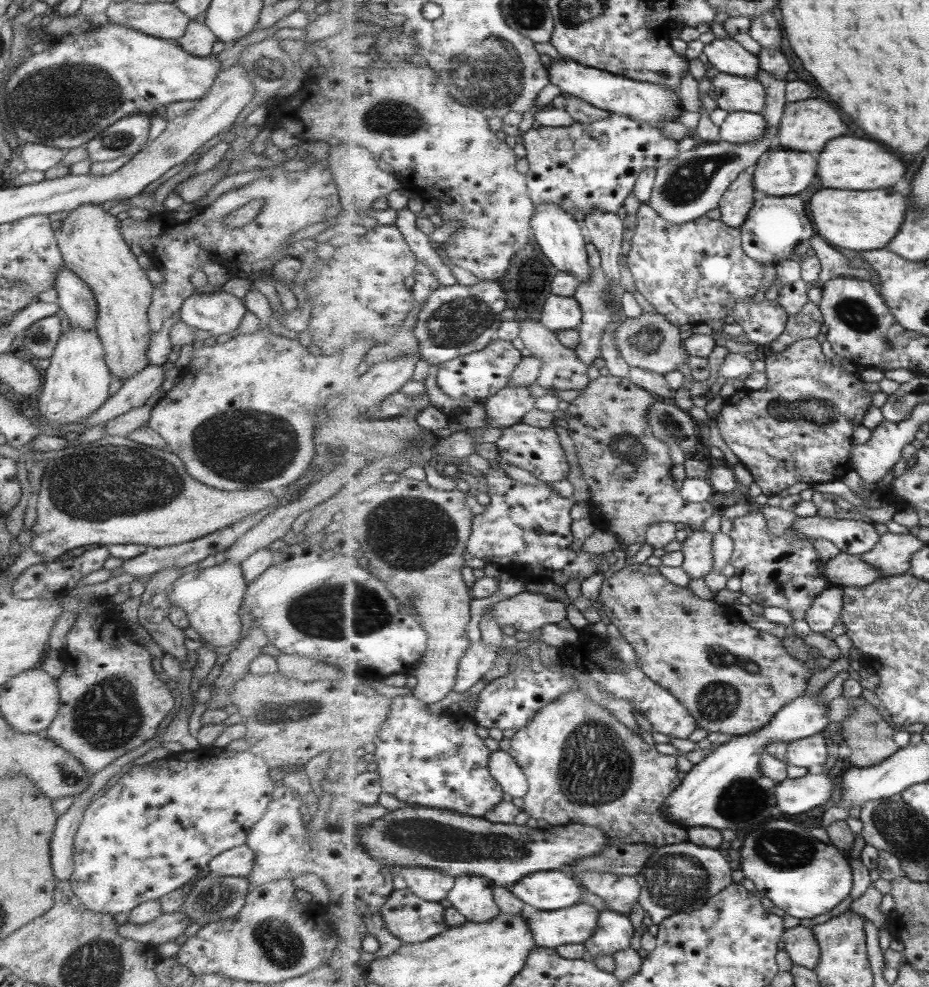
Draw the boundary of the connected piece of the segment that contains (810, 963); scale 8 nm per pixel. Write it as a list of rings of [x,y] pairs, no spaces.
[[[799,924],[789,928],[785,934],[785,950],[790,954],[794,964],[814,970],[822,958],[821,944],[812,926]]]

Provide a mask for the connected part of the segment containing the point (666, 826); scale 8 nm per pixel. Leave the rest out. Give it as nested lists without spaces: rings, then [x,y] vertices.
[[[570,692],[566,694],[564,698],[560,698],[558,702],[552,702],[550,706],[546,706],[544,710],[532,722],[529,722],[530,726],[522,728],[518,731],[516,737],[513,740],[502,740],[501,750],[508,752],[519,764],[524,773],[530,781],[530,790],[528,794],[523,798],[525,801],[524,808],[528,814],[537,820],[547,821],[549,826],[569,826],[573,823],[581,823],[594,827],[606,832],[612,842],[628,842],[628,843],[642,843],[642,844],[655,844],[656,846],[675,845],[682,842],[689,842],[689,830],[678,826],[674,822],[673,818],[666,812],[665,807],[667,800],[682,786],[682,778],[680,778],[680,766],[678,766],[679,756],[668,756],[668,754],[662,754],[656,746],[650,746],[644,738],[636,730],[628,728],[626,724],[622,724],[608,708],[604,706],[605,702],[601,704],[595,704],[594,700],[590,700],[586,696],[585,692]]]

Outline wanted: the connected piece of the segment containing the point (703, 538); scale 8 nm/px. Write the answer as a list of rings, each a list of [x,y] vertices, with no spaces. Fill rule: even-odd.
[[[705,529],[692,531],[690,536],[683,542],[683,551],[687,556],[684,570],[692,578],[704,578],[713,572],[716,566],[714,554],[715,534]]]

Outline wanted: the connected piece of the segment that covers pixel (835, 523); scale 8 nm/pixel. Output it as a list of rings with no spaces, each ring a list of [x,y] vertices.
[[[818,514],[809,517],[800,517],[797,521],[794,521],[793,528],[790,532],[815,541],[822,538],[834,541],[843,552],[853,554],[857,557],[872,552],[878,546],[882,536],[878,534],[874,523],[852,519],[824,518]]]

